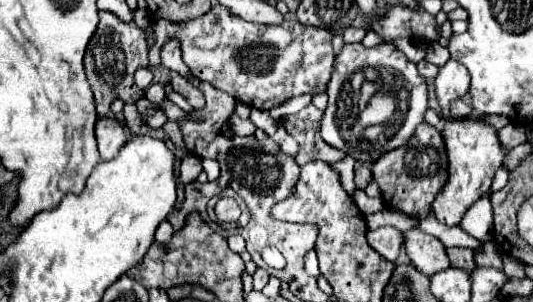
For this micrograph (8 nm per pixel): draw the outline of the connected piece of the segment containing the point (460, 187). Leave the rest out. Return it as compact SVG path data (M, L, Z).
M470 116L468 120L462 120L462 122L448 120L442 126L440 134L446 142L448 180L446 180L446 186L434 198L430 216L434 216L438 222L442 222L446 226L460 226L460 220L466 214L466 210L490 190L494 174L502 166L504 152L498 142L496 130L484 122L478 122L474 116Z

